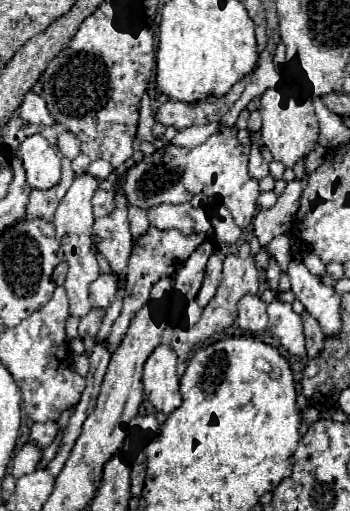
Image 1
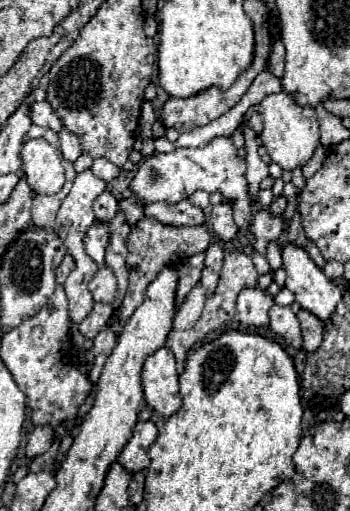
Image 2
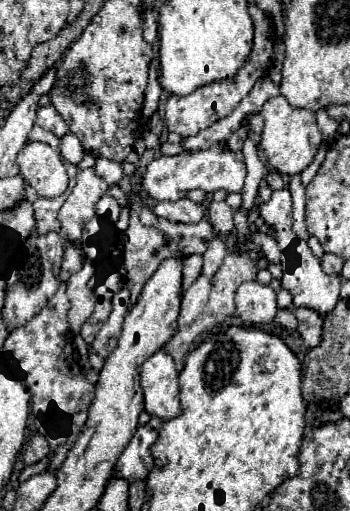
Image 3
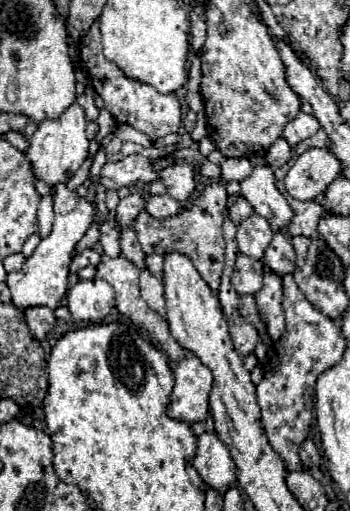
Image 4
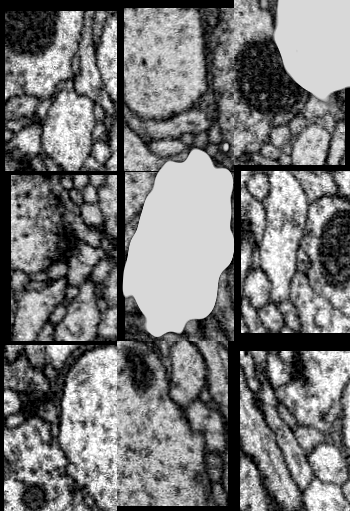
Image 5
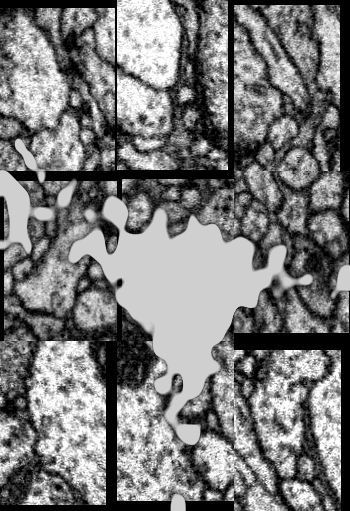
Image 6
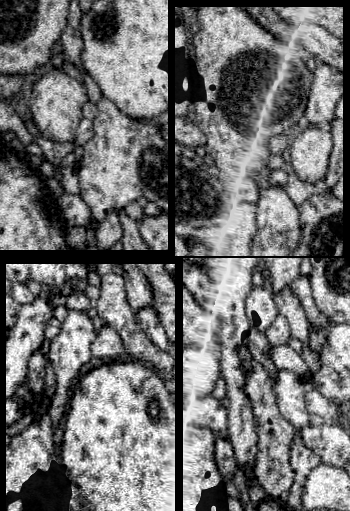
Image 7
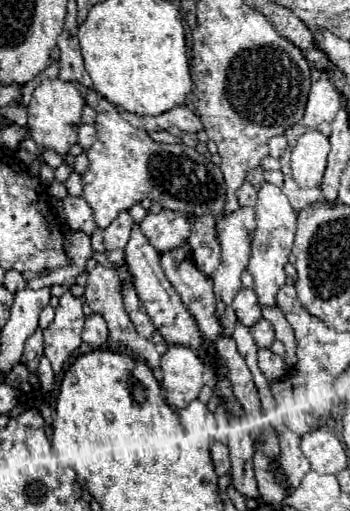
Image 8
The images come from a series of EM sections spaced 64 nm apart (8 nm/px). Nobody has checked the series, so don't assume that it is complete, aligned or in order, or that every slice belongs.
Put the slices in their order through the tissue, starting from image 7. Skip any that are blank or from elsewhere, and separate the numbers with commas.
7, 8, 5, 1, 2, 3, 4, 6

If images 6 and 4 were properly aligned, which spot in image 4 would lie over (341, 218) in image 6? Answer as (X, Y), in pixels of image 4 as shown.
(349, 228)

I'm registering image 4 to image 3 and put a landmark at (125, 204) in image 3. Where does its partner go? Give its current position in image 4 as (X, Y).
(224, 204)

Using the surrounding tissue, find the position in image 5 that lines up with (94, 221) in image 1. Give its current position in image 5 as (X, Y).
(264, 207)

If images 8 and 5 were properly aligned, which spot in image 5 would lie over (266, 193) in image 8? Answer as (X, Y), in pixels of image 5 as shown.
(281, 178)

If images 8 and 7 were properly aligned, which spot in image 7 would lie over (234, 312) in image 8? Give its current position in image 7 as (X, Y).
(246, 306)

